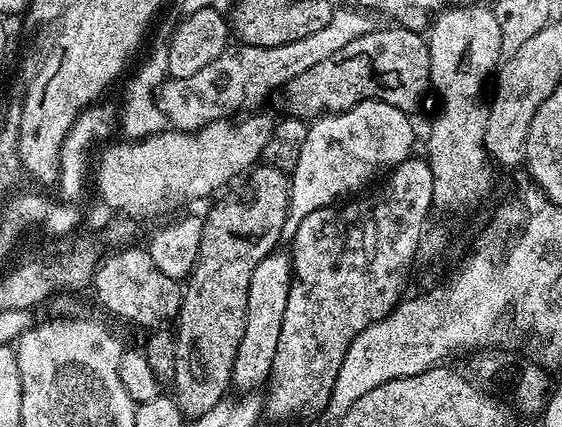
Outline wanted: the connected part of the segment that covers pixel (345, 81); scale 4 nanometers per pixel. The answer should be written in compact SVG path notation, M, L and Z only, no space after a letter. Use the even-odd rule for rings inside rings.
M381 26L355 38L329 58L288 80L283 88L288 115L309 122L326 114L346 112L365 100L382 100L406 114L419 111L425 91L428 93L431 88L428 39L421 32L400 26L389 27Z

